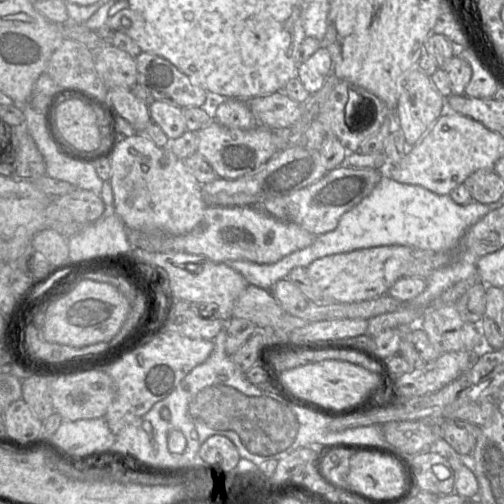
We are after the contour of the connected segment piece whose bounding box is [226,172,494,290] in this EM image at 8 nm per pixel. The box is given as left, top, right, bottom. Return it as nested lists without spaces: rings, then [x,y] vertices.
[[[383,172],[371,193],[345,212],[334,230],[318,235],[310,246],[292,252],[275,263],[258,264],[245,260],[226,263],[238,271],[248,285],[270,290],[293,268],[307,268],[314,260],[333,254],[391,245],[408,246],[415,251],[453,250],[465,231],[493,209],[489,204],[475,201],[467,205],[456,204],[449,195],[438,195],[418,185],[397,182]]]

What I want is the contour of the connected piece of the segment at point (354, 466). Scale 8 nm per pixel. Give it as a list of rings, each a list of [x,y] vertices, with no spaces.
[[[360,452],[350,458],[346,482],[350,488],[374,498],[393,497],[403,491],[405,475],[395,458]]]

